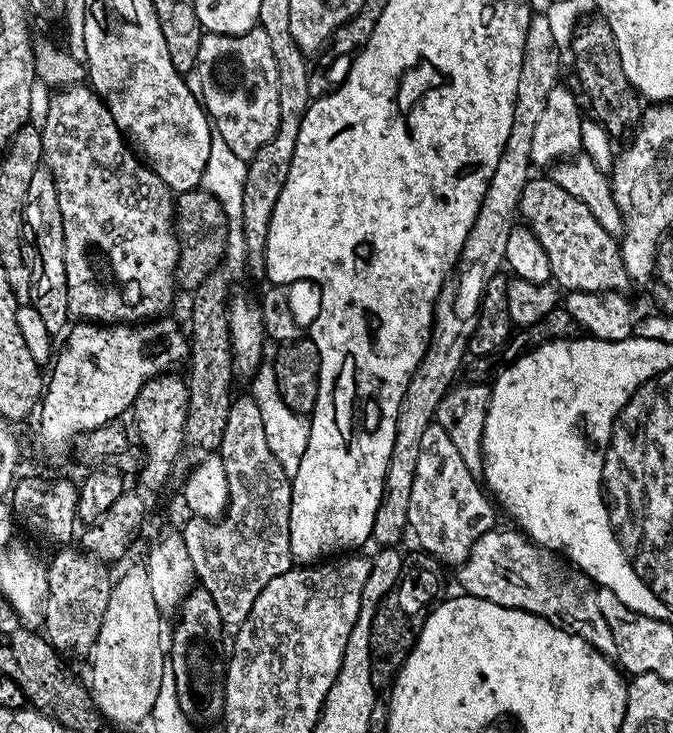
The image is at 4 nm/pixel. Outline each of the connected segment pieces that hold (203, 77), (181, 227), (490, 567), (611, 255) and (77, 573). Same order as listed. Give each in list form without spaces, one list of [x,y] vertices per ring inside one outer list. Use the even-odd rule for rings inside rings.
[[[257,26],[241,36],[227,36],[226,34],[218,34],[217,32],[204,32],[200,37],[194,76],[200,79],[198,96],[203,103],[205,112],[211,117],[210,123],[215,135],[220,136],[222,142],[226,142],[226,146],[230,146],[230,150],[234,150],[234,154],[238,154],[238,158],[242,158],[245,162],[251,160],[255,152],[262,150],[262,146],[266,146],[266,142],[270,142],[270,138],[274,138],[274,134],[278,130],[278,122],[280,121],[278,118],[278,66],[274,58],[274,50],[270,50],[270,38],[266,38],[264,29]]]
[[[203,187],[179,193],[174,200],[174,227],[180,242],[178,284],[182,289],[195,290],[207,276],[213,275],[223,265],[226,250],[226,216],[218,200]]]
[[[495,528],[480,535],[456,572],[467,595],[542,617],[556,628],[582,637],[604,655],[615,655],[616,643],[598,607],[593,581],[559,553],[527,540],[517,529]]]
[[[551,178],[533,179],[530,184],[530,200],[532,209],[528,216],[532,233],[538,238],[546,250],[546,258],[550,258],[552,280],[561,289],[568,292],[619,292],[629,287],[626,266],[621,245],[617,237],[612,236],[594,218],[574,194],[566,194],[562,186],[558,186]]]
[[[64,546],[51,561],[47,561],[48,597],[44,603],[43,635],[57,652],[87,657],[102,626],[106,602],[112,593],[114,576],[108,573],[109,565],[103,560],[81,550]]]

